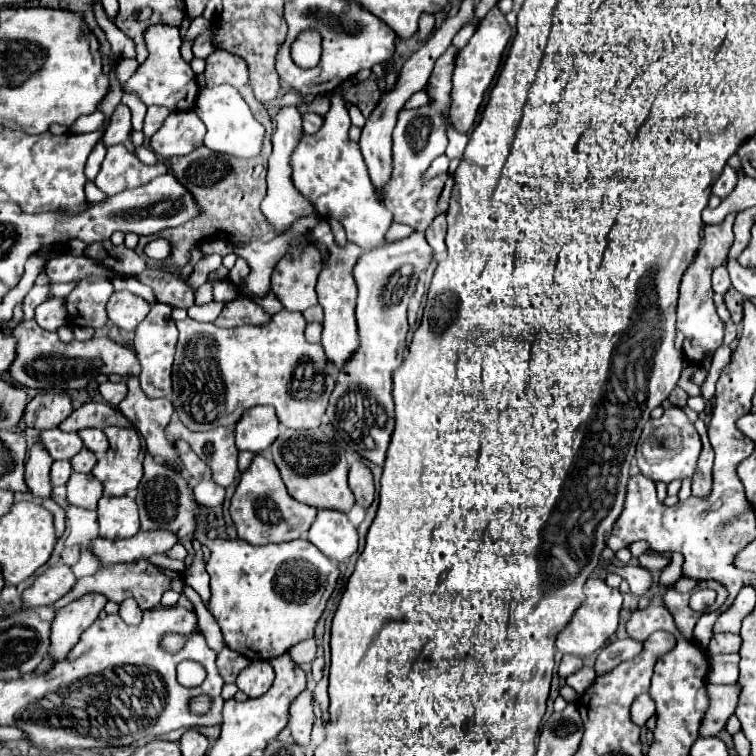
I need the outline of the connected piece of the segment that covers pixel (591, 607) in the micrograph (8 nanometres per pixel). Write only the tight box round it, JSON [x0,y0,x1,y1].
[557,579,621,657]

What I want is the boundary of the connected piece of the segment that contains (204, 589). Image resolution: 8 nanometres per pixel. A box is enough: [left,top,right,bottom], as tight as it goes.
[183,541,209,601]

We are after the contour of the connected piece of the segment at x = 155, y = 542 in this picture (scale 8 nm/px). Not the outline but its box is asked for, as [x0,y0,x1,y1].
[93,531,179,565]

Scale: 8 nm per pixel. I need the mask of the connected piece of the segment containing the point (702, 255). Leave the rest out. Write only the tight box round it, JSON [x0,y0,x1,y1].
[677,213,735,363]

